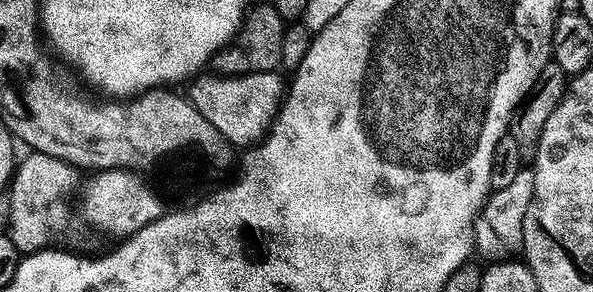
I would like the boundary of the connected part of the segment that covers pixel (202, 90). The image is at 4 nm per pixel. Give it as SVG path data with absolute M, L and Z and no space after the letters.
M267 70L253 74L229 74L200 72L187 83L186 97L189 102L226 136L233 147L248 148L257 143L271 125L282 101L285 83L280 83L279 73Z

